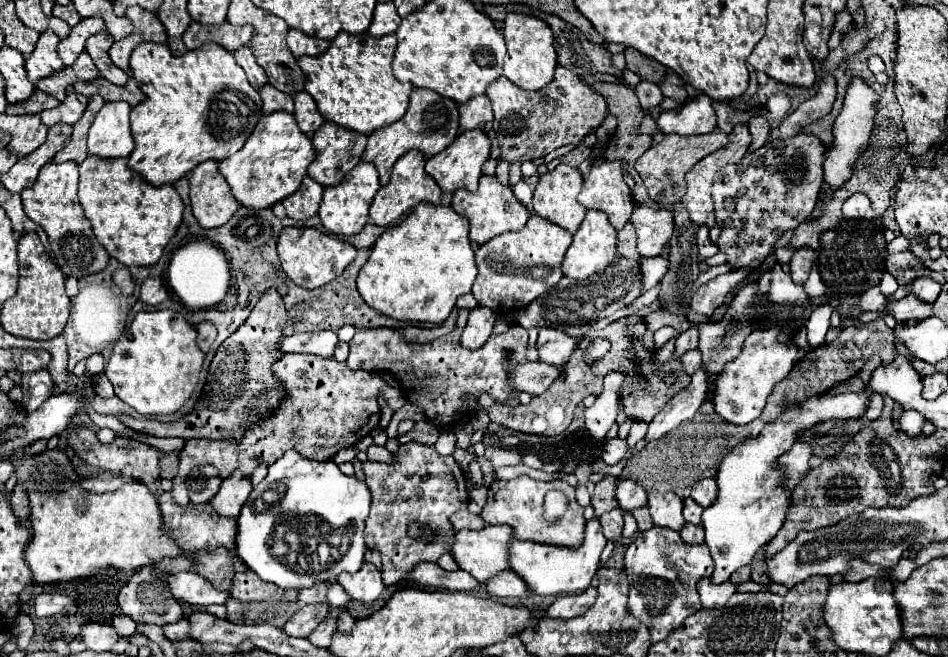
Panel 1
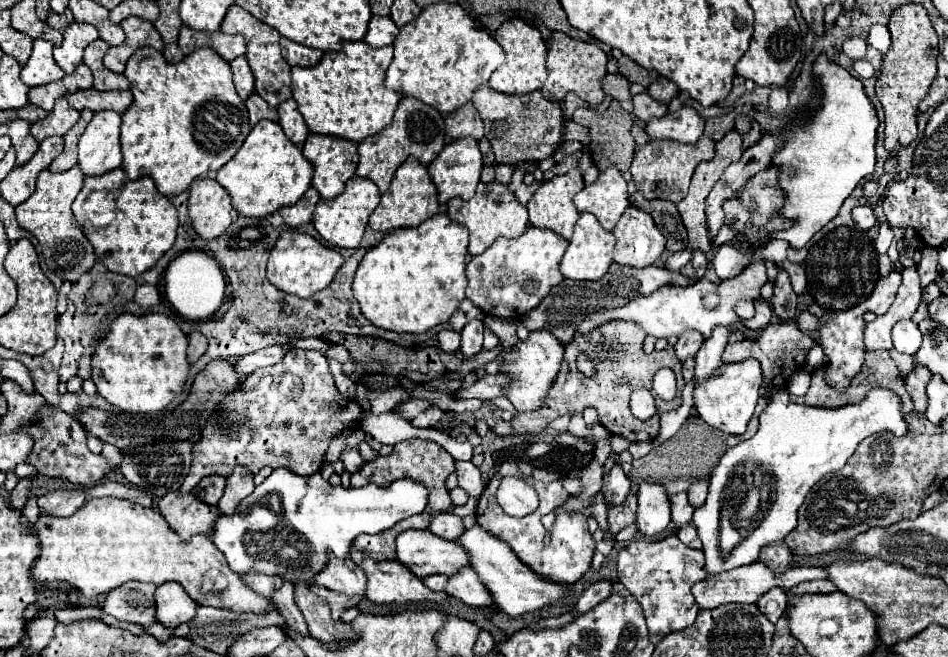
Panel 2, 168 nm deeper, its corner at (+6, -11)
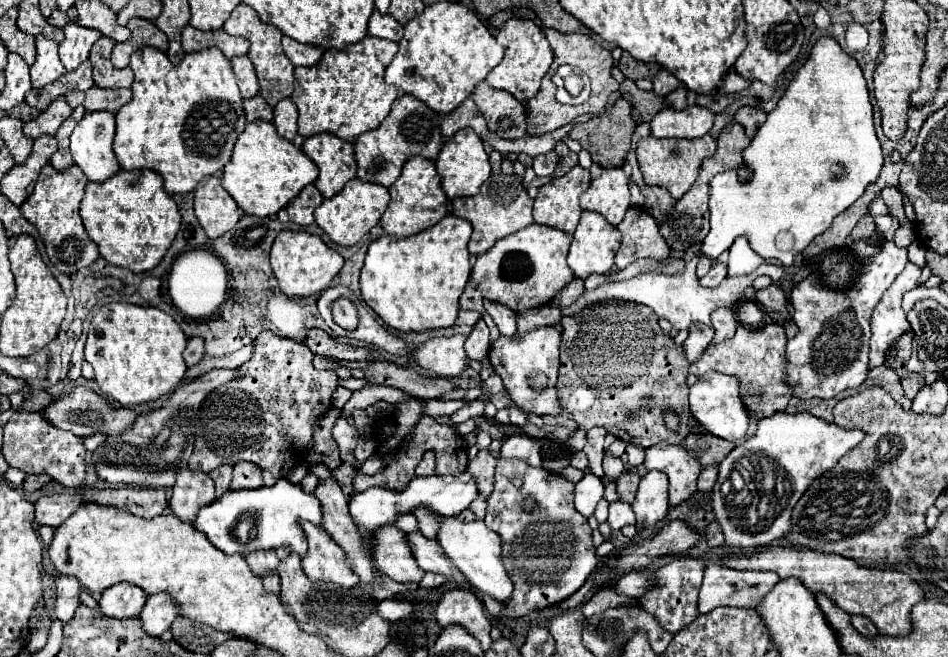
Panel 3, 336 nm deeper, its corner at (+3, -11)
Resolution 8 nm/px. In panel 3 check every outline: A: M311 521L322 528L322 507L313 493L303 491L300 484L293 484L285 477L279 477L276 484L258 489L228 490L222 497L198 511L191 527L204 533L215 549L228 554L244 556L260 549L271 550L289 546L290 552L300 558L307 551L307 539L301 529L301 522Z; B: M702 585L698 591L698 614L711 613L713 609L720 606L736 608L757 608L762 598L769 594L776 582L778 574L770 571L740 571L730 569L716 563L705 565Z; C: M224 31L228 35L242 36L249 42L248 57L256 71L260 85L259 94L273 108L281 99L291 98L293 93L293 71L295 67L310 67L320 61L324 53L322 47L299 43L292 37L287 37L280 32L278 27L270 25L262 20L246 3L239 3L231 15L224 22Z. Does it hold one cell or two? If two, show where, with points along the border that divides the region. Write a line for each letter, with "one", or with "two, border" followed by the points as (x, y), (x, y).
A: one
B: one
C: two, border (283, 35), (280, 40), (282, 52), (295, 66)

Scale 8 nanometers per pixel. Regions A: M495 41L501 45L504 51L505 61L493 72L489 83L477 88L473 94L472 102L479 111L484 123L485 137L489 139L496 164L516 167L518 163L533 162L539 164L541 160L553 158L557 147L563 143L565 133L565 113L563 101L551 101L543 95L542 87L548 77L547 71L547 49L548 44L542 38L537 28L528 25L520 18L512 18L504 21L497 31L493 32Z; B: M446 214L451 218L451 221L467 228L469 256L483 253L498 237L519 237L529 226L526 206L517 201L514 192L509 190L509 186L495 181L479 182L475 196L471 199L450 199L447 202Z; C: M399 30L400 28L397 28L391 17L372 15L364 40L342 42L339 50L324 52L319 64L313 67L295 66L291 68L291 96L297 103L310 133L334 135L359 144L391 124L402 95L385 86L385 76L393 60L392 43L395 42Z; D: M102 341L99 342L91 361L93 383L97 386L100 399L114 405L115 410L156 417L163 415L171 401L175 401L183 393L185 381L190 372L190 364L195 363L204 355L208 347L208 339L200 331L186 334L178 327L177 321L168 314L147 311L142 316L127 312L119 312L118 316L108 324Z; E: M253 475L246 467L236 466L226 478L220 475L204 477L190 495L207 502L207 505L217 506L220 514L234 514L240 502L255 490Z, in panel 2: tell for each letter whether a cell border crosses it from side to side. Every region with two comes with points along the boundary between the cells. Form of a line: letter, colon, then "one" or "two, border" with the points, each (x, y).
A: two, border (488, 83), (496, 90), (506, 94), (525, 94), (535, 89), (541, 90)
B: one
C: two, border (364, 40), (373, 46), (391, 45)
D: two, border (188, 334), (188, 345), (185, 353), (190, 363)
E: two, border (226, 478), (225, 486), (222, 495), (217, 501), (217, 505)

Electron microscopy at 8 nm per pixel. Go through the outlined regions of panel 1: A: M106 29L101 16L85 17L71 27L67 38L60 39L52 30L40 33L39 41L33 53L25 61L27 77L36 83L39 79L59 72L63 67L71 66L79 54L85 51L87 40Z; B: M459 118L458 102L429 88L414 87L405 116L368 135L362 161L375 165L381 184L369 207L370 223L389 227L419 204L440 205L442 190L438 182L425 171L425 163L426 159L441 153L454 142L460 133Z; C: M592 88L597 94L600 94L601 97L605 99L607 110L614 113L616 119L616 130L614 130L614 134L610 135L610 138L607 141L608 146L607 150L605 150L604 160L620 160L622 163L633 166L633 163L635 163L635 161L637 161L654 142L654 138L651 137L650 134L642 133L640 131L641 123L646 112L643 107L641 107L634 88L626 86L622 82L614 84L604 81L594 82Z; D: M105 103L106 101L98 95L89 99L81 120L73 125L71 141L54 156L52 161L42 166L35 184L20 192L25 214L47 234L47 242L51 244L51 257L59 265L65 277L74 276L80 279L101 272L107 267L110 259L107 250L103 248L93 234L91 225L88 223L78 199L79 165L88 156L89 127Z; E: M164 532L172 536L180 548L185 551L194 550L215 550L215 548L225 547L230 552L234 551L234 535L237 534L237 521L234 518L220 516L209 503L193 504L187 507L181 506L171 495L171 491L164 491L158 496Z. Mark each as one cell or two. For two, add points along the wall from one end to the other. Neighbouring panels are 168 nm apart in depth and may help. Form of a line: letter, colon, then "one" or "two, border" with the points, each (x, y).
A: two, border (60, 39), (57, 45), (57, 53), (64, 66)
B: two, border (426, 158), (418, 149), (409, 149), (394, 162), (389, 180), (385, 185), (381, 186)
C: one
D: two, border (52, 161), (58, 163), (71, 160), (78, 165)
E: one

